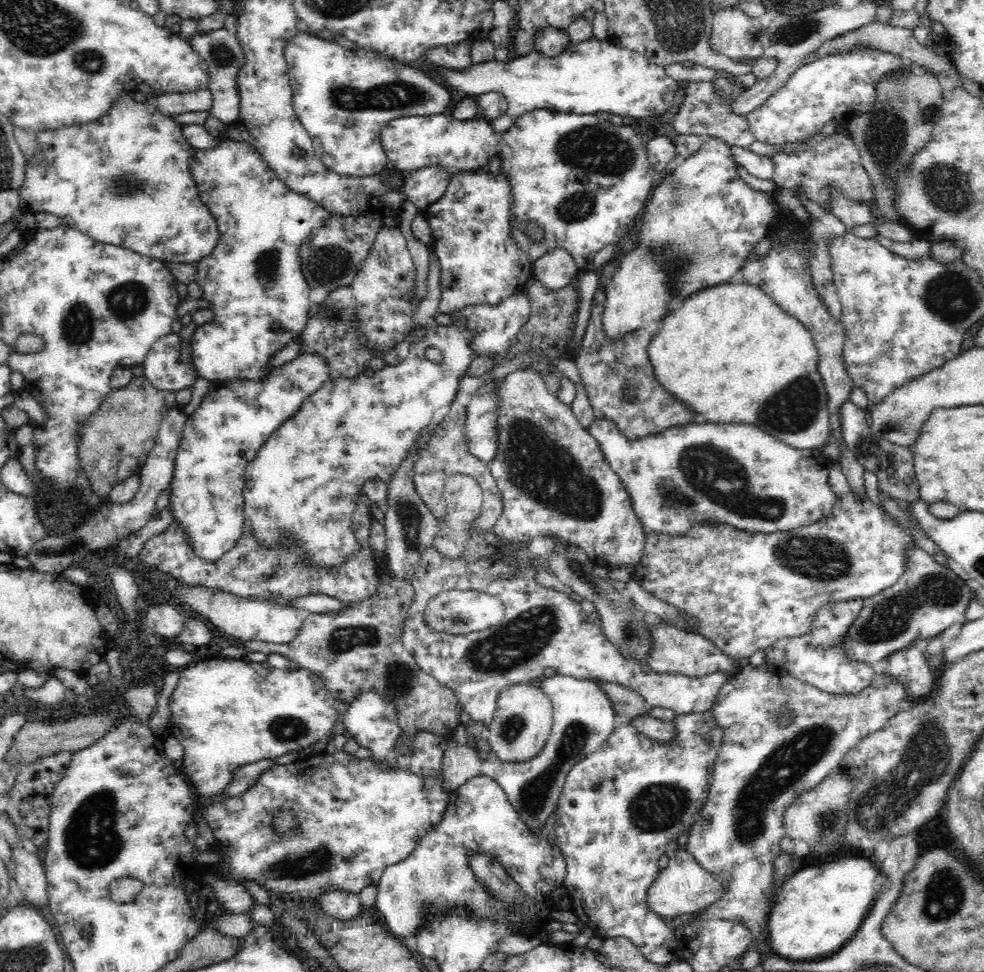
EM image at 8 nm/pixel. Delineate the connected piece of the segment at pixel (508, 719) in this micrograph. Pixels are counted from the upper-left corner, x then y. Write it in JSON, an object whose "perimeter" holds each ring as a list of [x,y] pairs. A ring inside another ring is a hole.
{"perimeter":[[[538,682],[514,684],[500,692],[485,739],[500,761],[527,762],[543,750],[552,725],[553,704],[540,689]]]}

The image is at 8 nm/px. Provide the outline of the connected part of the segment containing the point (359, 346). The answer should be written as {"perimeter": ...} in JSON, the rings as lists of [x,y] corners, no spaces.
{"perimeter":[[[382,227],[373,242],[371,251],[366,256],[362,268],[352,283],[346,288],[338,287],[328,293],[321,306],[329,306],[335,310],[337,319],[328,319],[322,313],[309,316],[304,330],[297,336],[299,352],[303,354],[319,354],[327,360],[329,376],[332,379],[354,378],[368,367],[366,362],[371,358],[380,358],[382,352],[394,348],[398,342],[406,340],[408,332],[413,328],[413,314],[417,306],[410,301],[410,290],[415,286],[416,268],[412,256],[406,247],[406,239],[400,227]]]}

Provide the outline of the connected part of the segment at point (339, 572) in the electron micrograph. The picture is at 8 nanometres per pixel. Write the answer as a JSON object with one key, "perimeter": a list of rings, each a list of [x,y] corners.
{"perimeter":[[[364,492],[356,496],[354,514],[352,514],[353,538],[358,543],[358,550],[342,562],[338,568],[315,568],[307,562],[309,556],[301,552],[301,540],[286,536],[284,544],[266,548],[257,542],[252,529],[244,516],[244,529],[236,546],[222,554],[218,560],[204,560],[195,555],[185,532],[172,522],[162,534],[150,537],[138,554],[138,559],[155,570],[166,572],[182,587],[203,586],[236,595],[240,598],[270,601],[279,605],[291,606],[291,600],[308,595],[324,595],[337,598],[342,602],[360,602],[376,594],[380,584],[381,565],[371,555],[369,546],[370,521],[372,518],[371,502]]]}

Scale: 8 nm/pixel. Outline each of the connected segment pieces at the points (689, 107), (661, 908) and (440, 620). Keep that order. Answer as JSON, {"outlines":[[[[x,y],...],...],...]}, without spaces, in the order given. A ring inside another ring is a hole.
{"outlines":[[[[710,81],[689,82],[685,86],[684,100],[679,106],[678,112],[672,118],[672,128],[677,135],[694,134],[703,138],[716,136],[720,140],[726,142],[726,145],[732,147],[746,148],[755,141],[750,125],[746,117],[740,112],[732,111],[734,99],[726,99],[716,95],[716,85]]],[[[685,847],[675,852],[669,860],[668,866],[662,869],[648,891],[647,907],[663,918],[674,918],[686,914],[696,913],[724,896],[725,888],[715,874],[706,872]]],[[[450,589],[438,592],[425,608],[424,622],[433,633],[464,635],[494,628],[505,616],[505,606],[496,596],[475,590]]]]}

